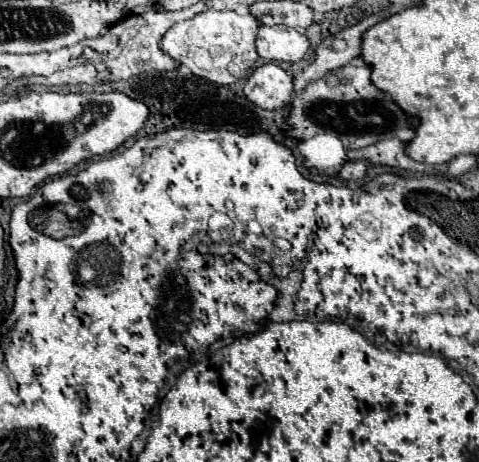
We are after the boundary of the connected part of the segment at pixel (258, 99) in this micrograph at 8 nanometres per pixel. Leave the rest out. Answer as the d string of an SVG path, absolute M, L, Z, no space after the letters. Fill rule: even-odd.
M264 63L248 77L244 95L262 109L282 109L294 97L294 83L280 65Z

